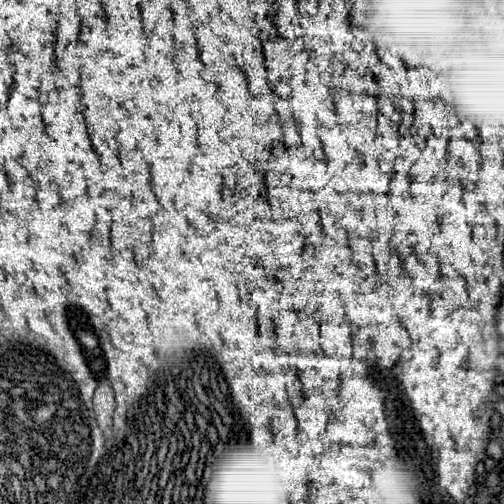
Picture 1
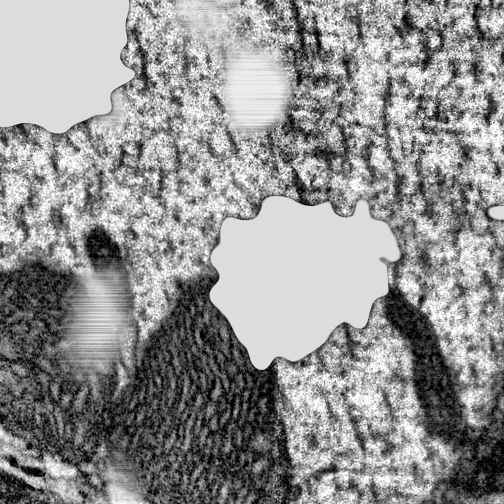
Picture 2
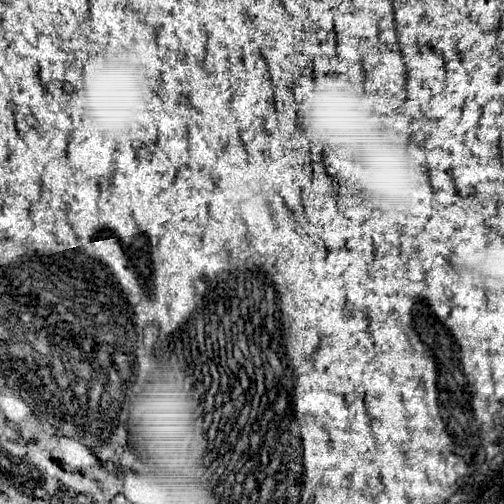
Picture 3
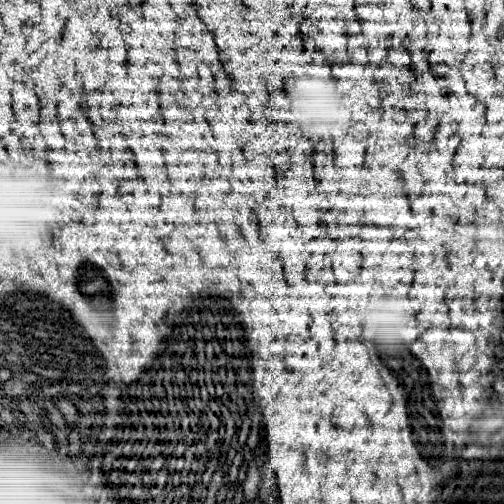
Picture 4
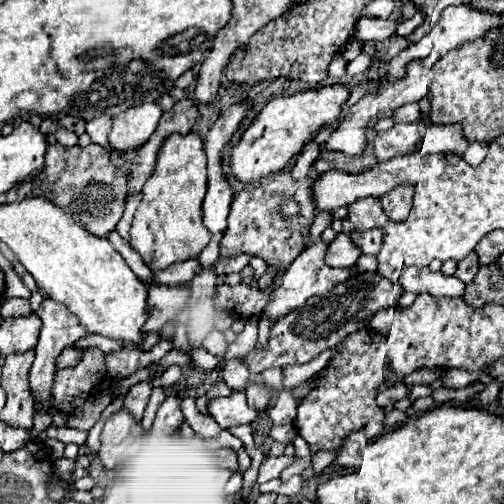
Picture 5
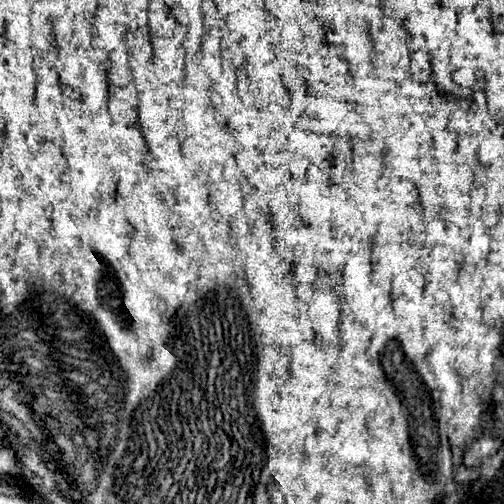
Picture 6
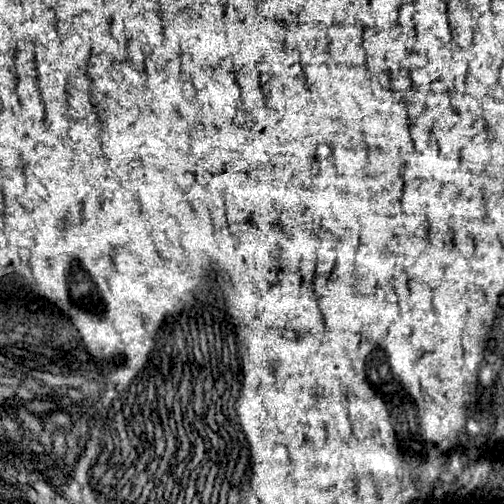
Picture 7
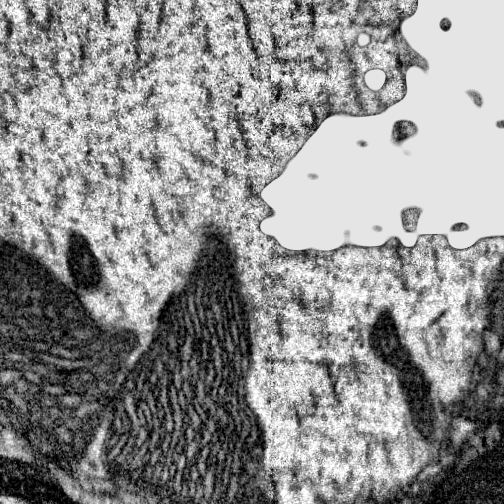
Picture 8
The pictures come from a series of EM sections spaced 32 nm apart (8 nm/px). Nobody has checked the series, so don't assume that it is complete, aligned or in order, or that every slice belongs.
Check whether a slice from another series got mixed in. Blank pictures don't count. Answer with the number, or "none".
5

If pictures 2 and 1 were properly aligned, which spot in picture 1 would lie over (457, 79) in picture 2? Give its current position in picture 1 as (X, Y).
(430, 139)

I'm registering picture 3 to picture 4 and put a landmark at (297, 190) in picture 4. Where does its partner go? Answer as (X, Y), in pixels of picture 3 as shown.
(342, 155)

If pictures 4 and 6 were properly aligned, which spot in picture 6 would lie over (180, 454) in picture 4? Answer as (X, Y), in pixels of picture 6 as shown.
(192, 474)

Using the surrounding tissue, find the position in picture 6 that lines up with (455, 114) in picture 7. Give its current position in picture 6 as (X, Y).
(474, 104)

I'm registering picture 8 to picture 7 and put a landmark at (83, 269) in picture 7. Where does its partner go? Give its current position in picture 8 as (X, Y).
(87, 253)

